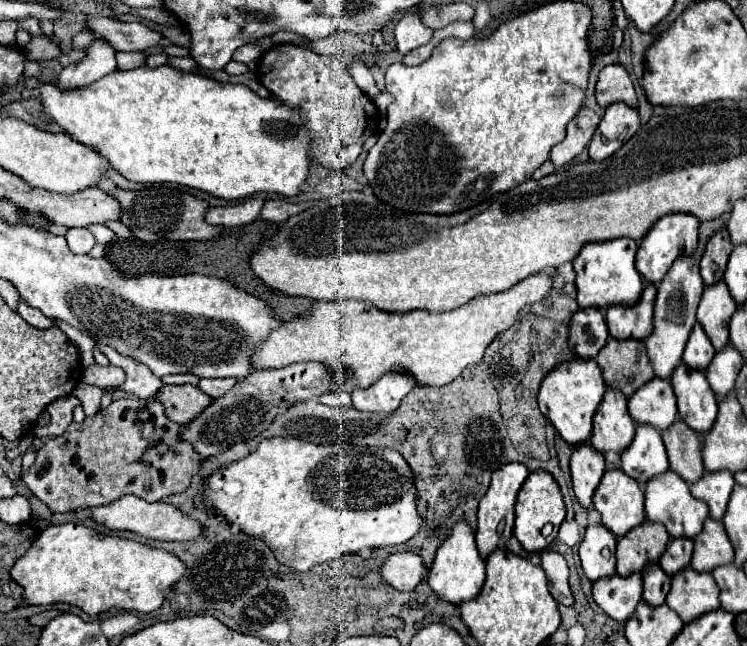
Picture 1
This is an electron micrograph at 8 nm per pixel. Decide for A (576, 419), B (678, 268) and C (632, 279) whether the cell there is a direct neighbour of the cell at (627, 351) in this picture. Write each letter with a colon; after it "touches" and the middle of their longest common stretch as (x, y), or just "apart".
A: touches (601, 372)
B: touches (649, 358)
C: apart

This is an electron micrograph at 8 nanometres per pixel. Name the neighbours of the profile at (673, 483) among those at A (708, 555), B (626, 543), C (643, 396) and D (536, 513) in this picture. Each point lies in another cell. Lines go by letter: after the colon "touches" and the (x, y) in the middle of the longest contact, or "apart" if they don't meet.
A: touches (702, 526)
B: touches (659, 522)
C: apart
D: apart

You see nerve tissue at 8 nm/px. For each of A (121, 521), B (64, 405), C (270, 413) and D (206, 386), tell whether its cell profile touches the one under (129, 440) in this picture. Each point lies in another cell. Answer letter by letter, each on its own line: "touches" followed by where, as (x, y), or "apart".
A: touches (127, 494)
B: touches (62, 433)
C: touches (190, 444)
D: apart

